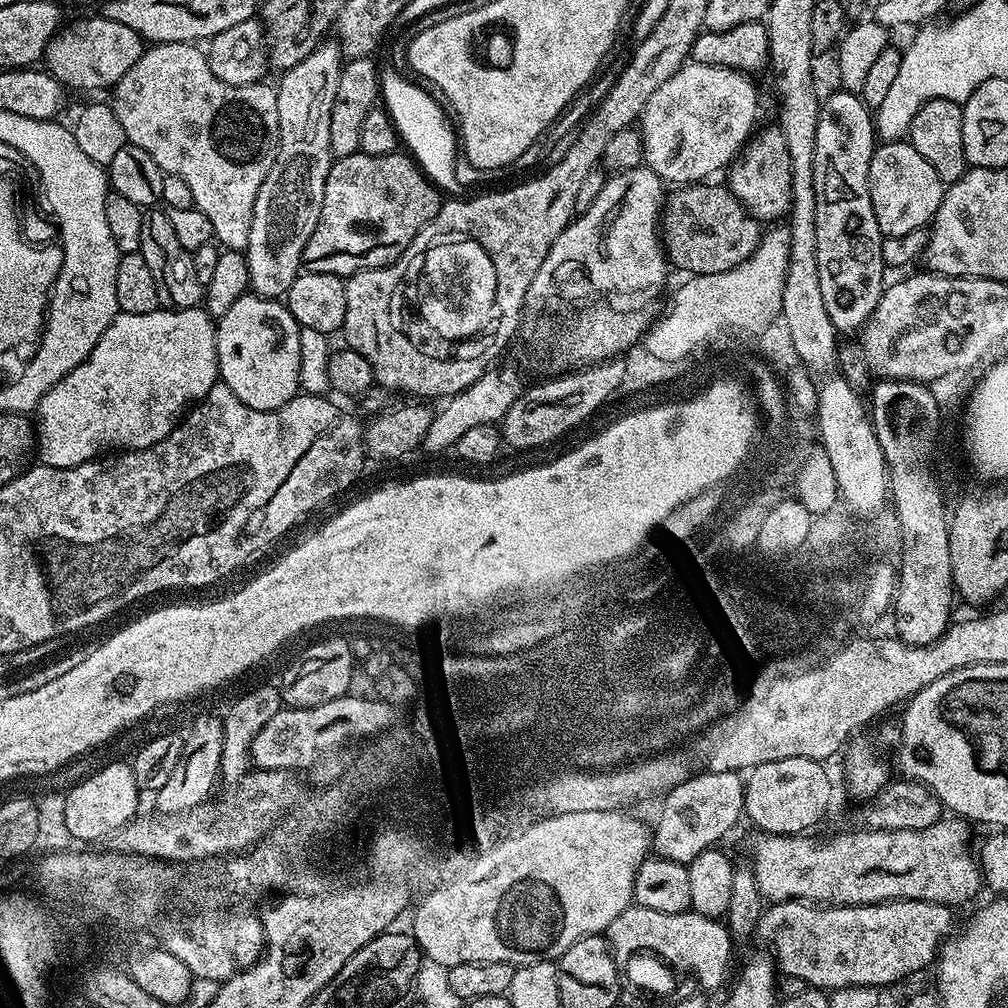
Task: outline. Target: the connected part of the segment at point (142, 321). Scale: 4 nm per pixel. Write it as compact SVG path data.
M203 307L157 310L150 314L117 312L94 350L42 398L34 413L35 455L39 463L69 468L117 450L149 448L162 442L178 421L218 382L217 321Z

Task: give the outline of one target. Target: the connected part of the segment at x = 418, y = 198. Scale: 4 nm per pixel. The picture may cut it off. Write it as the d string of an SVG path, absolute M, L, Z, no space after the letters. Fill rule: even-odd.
M359 151L336 160L326 178L318 226L306 242L303 267L345 278L368 268L383 268L398 259L412 239L435 221L441 203L440 189L403 151L381 156Z

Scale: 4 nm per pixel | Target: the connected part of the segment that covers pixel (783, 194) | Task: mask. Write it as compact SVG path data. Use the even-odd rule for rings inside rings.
M778 126L764 133L753 135L744 146L740 156L729 167L729 191L732 191L753 217L761 222L780 222L792 210L792 167L790 150L786 150L786 138Z

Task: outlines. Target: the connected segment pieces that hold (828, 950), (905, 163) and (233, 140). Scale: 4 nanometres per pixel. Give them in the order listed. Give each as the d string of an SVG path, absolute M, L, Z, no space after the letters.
M803 900L772 902L760 917L758 936L772 940L771 955L781 973L805 980L805 985L821 990L837 988L883 989L883 984L896 984L903 976L912 976L923 968L931 969L940 945L953 935L953 909L947 904L931 904L928 900L890 900L882 904L849 904L821 906Z
M907 139L881 143L870 158L870 202L874 206L874 218L878 218L881 234L897 236L910 234L910 230L928 228L936 217L938 206L946 187L938 178L934 166L914 150Z
M195 43L152 44L126 70L111 93L110 103L118 122L122 122L129 144L138 146L158 162L167 175L182 178L194 194L194 207L202 210L214 226L214 237L225 249L244 250L250 238L250 222L254 218L254 200L280 145L278 130L278 98L268 82L230 86L218 78L208 65L208 57Z

